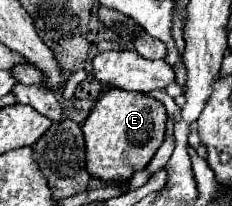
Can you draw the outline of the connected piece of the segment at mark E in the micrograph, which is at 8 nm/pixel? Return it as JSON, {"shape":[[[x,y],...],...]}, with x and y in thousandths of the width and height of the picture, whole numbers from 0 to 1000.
{"shape":[[[470,427],[384,544],[358,650],[375,699],[375,825],[435,874],[539,883],[573,835],[616,825],[677,718],[703,699],[720,612],[720,534],[703,495],[616,447],[547,447],[522,427]]]}

